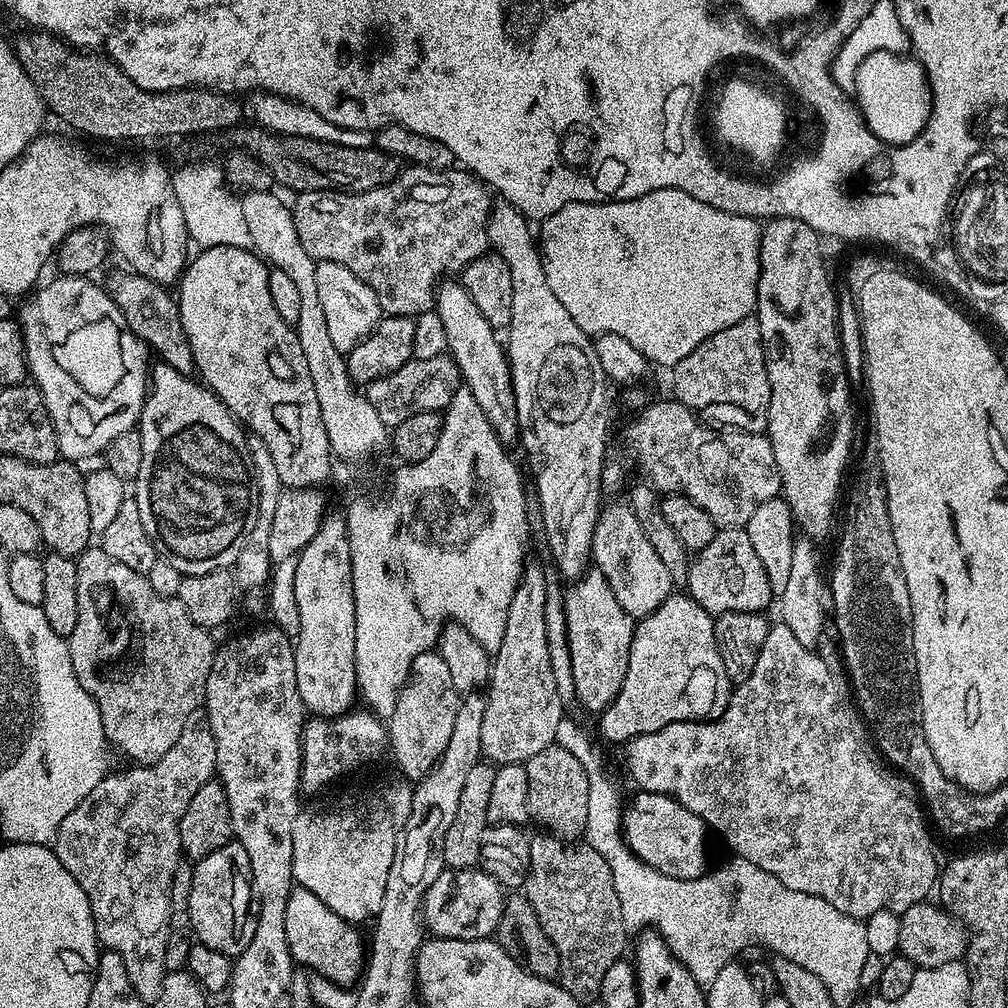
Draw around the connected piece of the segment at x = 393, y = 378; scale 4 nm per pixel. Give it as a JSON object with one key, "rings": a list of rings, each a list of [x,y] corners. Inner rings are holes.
{"rings":[[[443,354],[434,358],[407,360],[401,368],[394,370],[394,374],[386,374],[380,380],[370,382],[366,386],[366,395],[378,418],[382,418],[389,429],[394,429],[413,414],[443,413],[461,386],[458,366],[451,355]]]}

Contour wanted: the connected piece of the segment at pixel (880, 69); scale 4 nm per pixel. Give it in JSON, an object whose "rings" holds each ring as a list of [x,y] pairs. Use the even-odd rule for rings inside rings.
{"rings":[[[875,51],[874,54],[870,54],[858,66],[853,93],[867,131],[871,132],[879,143],[886,146],[900,147],[909,144],[932,118],[932,85],[920,61],[910,56],[890,51]]]}

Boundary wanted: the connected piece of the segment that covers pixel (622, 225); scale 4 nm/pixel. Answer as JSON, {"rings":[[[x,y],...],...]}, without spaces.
{"rings":[[[663,188],[654,190],[645,196],[630,198],[629,200],[611,200],[605,204],[587,204],[586,202],[574,202],[562,206],[554,214],[547,216],[538,228],[538,247],[540,257],[544,260],[544,269],[550,282],[550,290],[562,306],[578,322],[578,326],[589,336],[597,338],[604,334],[618,334],[626,338],[635,350],[641,352],[653,365],[668,364],[674,366],[690,350],[694,350],[710,334],[718,334],[718,330],[726,330],[726,326],[734,326],[734,322],[742,322],[742,318],[753,315],[756,310],[756,291],[758,290],[758,278],[760,277],[760,233],[761,225],[751,216],[739,216],[730,214],[726,210],[714,210],[706,202],[698,202],[698,198],[690,198],[682,190]]]}

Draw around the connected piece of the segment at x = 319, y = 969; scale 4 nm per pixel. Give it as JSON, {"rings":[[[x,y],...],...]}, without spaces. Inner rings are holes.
{"rings":[[[296,886],[286,902],[286,942],[297,965],[305,964],[315,975],[332,984],[352,986],[361,979],[366,967],[366,940],[360,937],[359,927],[343,920],[327,908],[310,890]]]}

